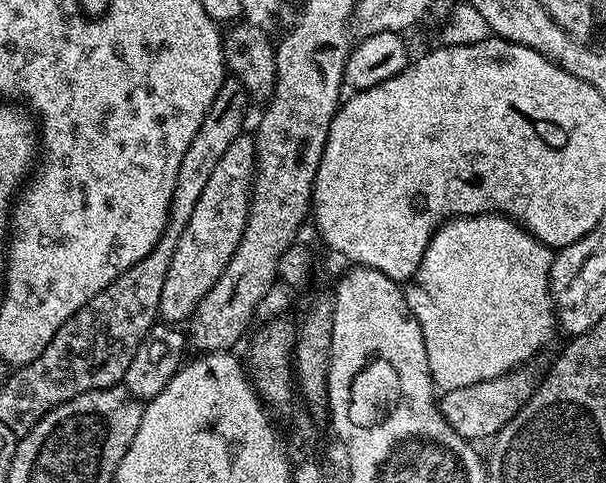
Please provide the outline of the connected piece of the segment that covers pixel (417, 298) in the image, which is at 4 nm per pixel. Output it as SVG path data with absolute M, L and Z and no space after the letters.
M481 213L478 217L455 217L437 228L423 255L421 266L417 268L415 275L409 278L404 291L409 310L413 312L423 331L423 343L427 347L427 367L433 376L433 384L438 390L469 387L520 370L524 361L531 360L552 339L553 331L555 333L555 318L553 299L549 291L549 272L554 254L554 250L544 245L538 237L533 237L517 222L510 217L501 216L500 213Z

